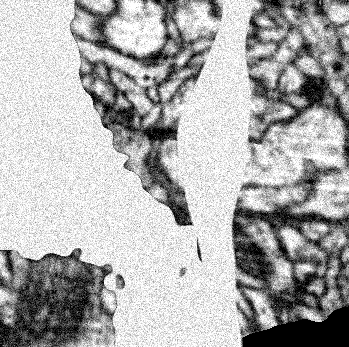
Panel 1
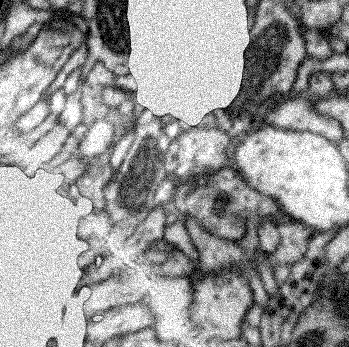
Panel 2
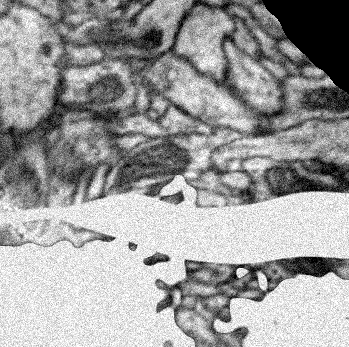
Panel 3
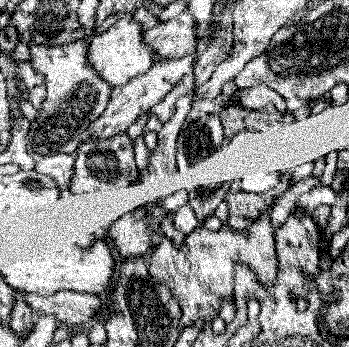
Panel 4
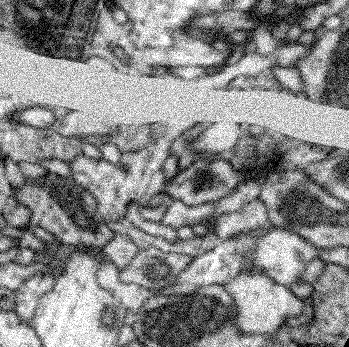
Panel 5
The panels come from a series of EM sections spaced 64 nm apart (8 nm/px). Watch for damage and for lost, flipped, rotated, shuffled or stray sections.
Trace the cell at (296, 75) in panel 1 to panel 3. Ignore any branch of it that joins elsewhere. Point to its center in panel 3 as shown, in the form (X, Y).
(80, 54)

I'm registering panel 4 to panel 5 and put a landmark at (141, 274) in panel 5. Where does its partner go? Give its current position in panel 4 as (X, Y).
(91, 177)

